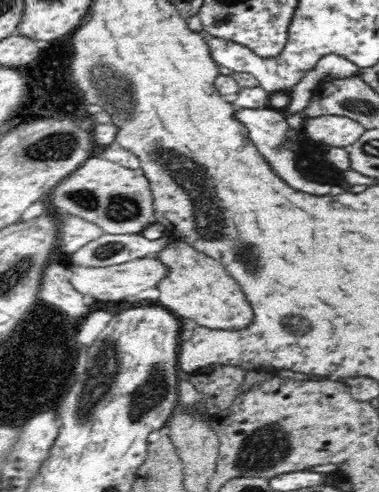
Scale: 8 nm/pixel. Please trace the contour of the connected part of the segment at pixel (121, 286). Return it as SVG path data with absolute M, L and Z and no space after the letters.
M155 257L138 258L123 264L105 267L85 267L73 264L67 265L69 282L77 292L87 296L90 301L103 301L119 303L127 296L137 296L147 288L156 288L157 284L165 278L167 268Z

